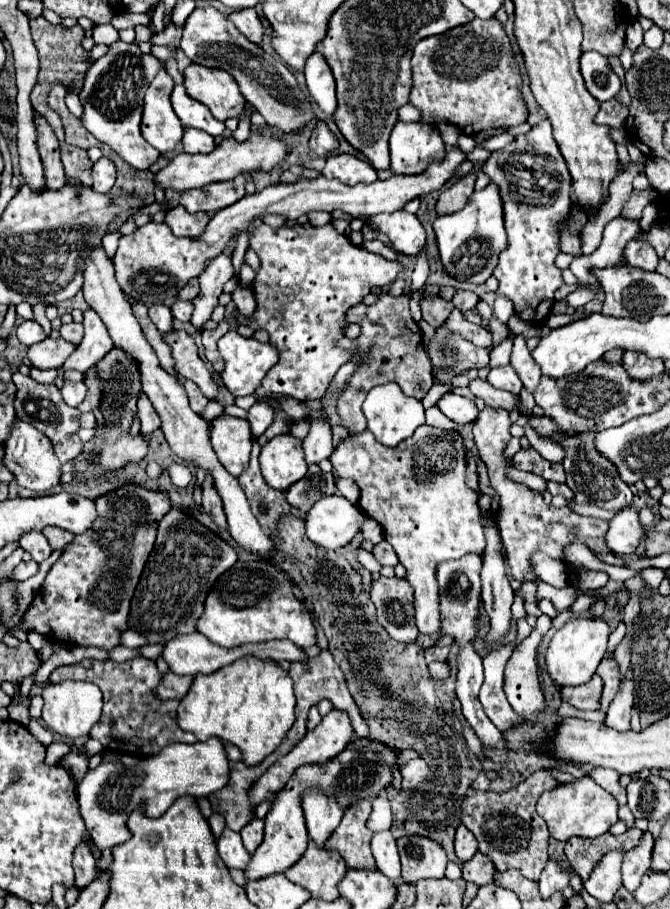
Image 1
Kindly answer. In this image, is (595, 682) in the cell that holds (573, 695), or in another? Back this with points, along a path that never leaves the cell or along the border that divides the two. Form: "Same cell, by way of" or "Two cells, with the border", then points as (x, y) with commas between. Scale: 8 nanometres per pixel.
Same cell, by way of (585, 692)

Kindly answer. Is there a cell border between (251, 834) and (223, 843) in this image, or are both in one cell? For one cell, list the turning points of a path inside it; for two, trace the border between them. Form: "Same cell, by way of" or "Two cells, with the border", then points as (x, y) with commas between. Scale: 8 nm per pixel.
Two cells, with the border (240, 832), (244, 847), (246, 848), (246, 851), (248, 851), (249, 854), (251, 854)

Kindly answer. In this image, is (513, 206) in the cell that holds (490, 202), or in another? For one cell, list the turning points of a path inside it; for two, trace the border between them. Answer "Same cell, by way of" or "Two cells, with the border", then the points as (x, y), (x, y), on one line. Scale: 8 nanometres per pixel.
Two cells, with the border (491, 180), (498, 185), (503, 199), (504, 221), (509, 241), (507, 249), (500, 253), (498, 266), (493, 276)

